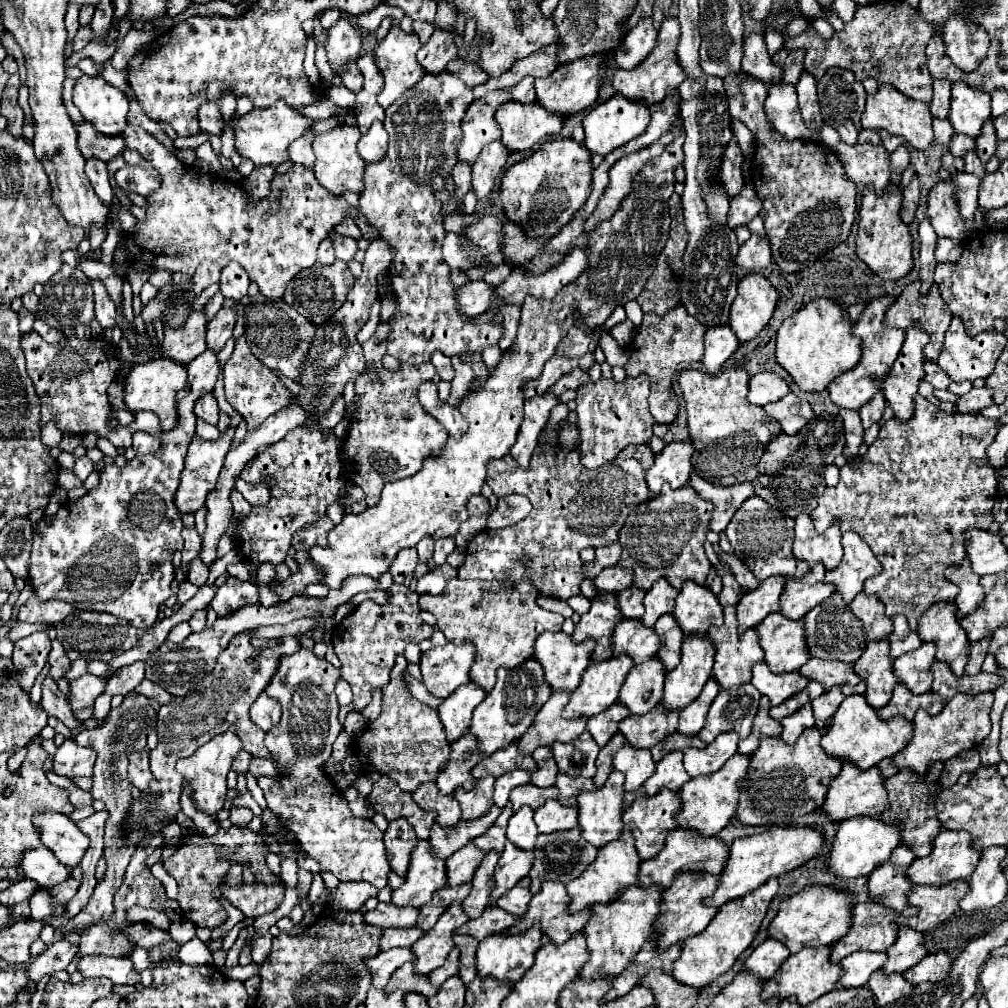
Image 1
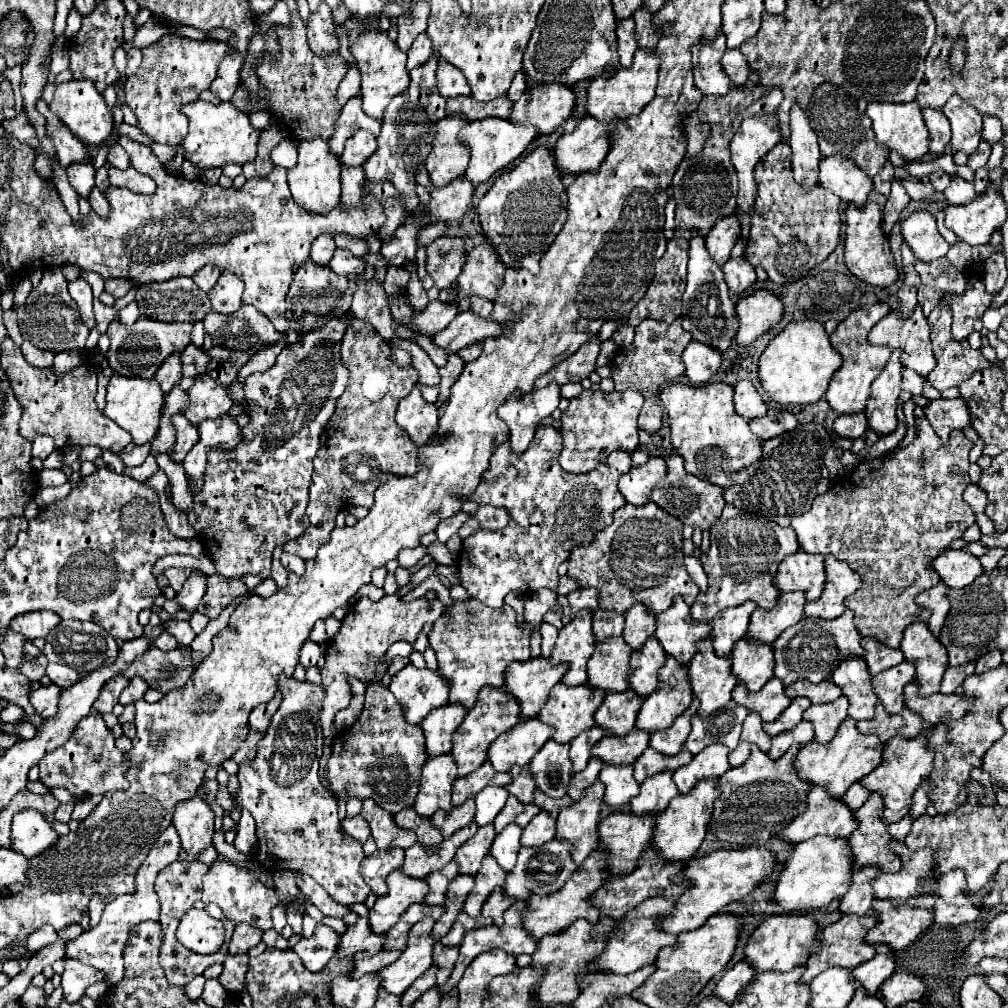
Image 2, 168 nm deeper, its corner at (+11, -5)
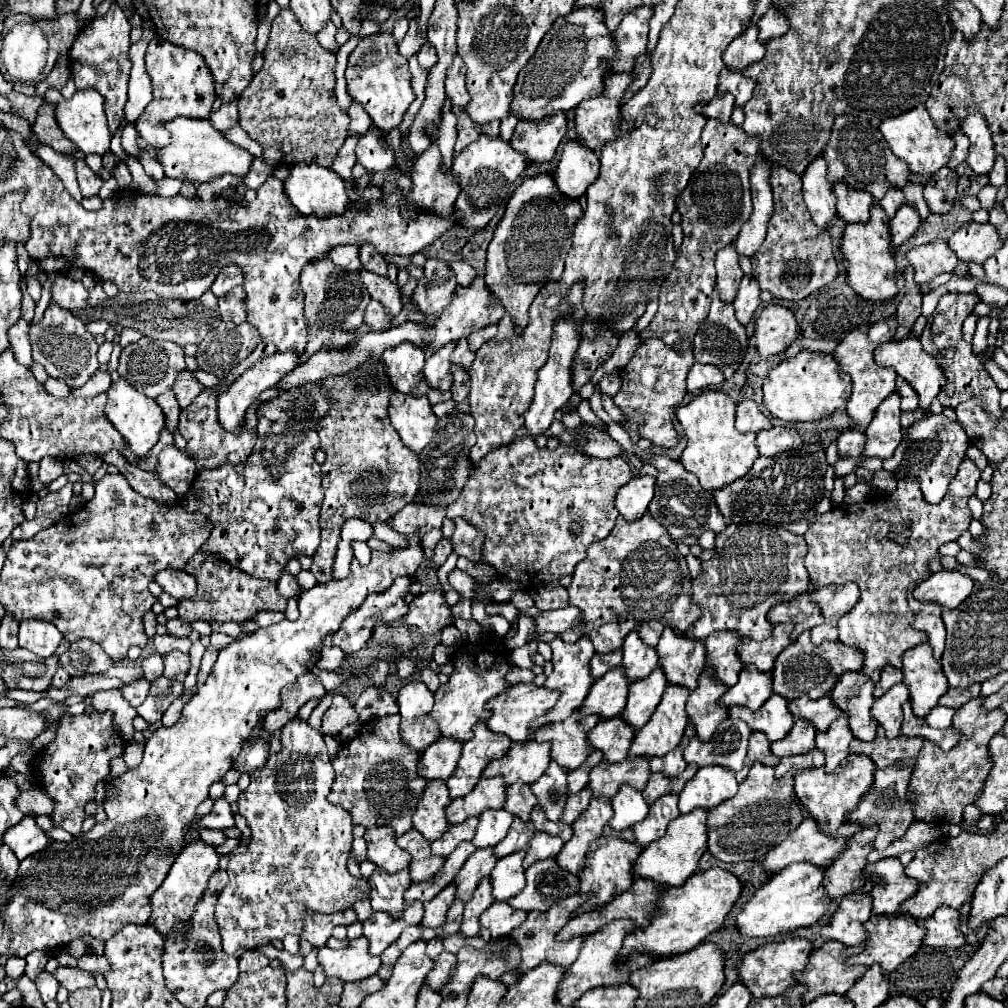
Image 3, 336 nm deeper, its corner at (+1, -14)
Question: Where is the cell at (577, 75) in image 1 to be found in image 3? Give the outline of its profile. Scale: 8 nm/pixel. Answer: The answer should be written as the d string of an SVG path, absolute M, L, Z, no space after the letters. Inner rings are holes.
M562 112L546 116L540 122L518 122L510 144L522 152L528 162L546 164L554 160L556 148L566 134L566 116Z

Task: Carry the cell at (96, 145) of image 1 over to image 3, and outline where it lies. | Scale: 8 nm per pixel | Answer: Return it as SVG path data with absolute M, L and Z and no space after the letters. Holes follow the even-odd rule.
M42 104L38 108L36 120L32 124L32 132L36 134L38 142L54 148L60 154L70 154L74 150L74 144L70 144L70 140L66 140L66 136L62 136L64 132L58 128L56 118L54 118L54 104Z

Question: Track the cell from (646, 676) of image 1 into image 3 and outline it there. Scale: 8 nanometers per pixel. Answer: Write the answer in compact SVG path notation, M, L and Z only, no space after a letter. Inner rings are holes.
M620 718L600 720L590 732L588 742L592 750L600 750L606 762L622 762L628 756L634 730Z

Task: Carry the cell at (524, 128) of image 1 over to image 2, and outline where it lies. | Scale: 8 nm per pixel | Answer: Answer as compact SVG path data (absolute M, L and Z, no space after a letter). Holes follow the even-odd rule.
M484 117L484 119L472 121L470 125L466 125L460 131L460 141L464 145L468 145L470 151L472 151L470 163L468 163L468 169L466 169L466 177L474 185L480 185L482 181L490 179L496 171L500 171L500 169L508 167L510 163L514 163L534 137L536 137L536 131L532 131L532 127L520 125L520 123L512 123L510 119Z

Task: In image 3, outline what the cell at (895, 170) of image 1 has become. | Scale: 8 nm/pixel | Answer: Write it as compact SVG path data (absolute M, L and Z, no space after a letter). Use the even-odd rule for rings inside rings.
M896 188L888 190L886 196L880 200L880 206L882 206L884 212L888 214L888 218L894 218L896 210L898 210L902 204L904 204L904 194L902 194L900 190L896 190Z

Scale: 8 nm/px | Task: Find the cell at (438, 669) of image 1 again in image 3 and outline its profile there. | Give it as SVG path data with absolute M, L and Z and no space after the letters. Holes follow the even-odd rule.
M412 680L408 682L400 692L398 692L398 712L402 716L400 720L400 736L402 736L402 742L408 744L408 748L414 748L416 752L422 752L426 746L434 744L438 738L440 738L440 732L438 732L438 724L434 720L430 720L430 708L434 704L434 694L426 688L424 682L418 682L418 680Z

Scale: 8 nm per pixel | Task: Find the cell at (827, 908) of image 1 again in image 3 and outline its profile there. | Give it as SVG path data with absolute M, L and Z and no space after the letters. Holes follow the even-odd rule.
M788 938L782 942L764 944L742 958L742 962L738 964L738 980L746 984L752 998L780 996L784 990L796 984L792 978L792 972L800 972L802 968L806 968L810 952L812 952L812 944L806 938Z

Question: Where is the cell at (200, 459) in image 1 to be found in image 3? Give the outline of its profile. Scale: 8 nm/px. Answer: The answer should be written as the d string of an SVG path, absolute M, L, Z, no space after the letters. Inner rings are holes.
M274 352L262 360L258 360L252 368L248 368L242 376L238 376L234 380L234 384L220 394L218 398L218 420L222 424L222 428L226 428L228 432L238 432L240 426L244 424L244 414L246 408L266 390L272 388L274 384L278 384L288 372L292 372L296 366L300 364L300 354L296 352Z

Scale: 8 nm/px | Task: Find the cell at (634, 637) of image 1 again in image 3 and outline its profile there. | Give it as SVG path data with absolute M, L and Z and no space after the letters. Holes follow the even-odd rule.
M618 666L592 684L578 712L582 712L582 718L596 714L602 720L610 720L622 714L626 696L628 696L628 678L624 676L624 668Z

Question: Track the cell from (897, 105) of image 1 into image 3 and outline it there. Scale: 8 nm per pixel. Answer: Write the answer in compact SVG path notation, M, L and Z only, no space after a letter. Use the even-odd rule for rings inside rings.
M924 104L916 106L914 110L906 112L906 114L896 116L896 118L886 118L880 124L880 132L886 138L894 156L904 160L912 172L924 174L924 176L930 176L930 174L938 172L942 166L946 166L950 156L952 156L952 150L954 150L952 136L934 126L934 122L930 120L930 114L926 112Z

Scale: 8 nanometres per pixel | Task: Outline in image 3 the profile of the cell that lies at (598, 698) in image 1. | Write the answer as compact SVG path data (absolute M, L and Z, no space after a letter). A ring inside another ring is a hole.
M578 712L556 724L548 724L536 732L536 742L550 742L550 758L562 768L576 770L590 754L590 744L586 740L588 730L598 724L598 716L590 716L584 722L578 722Z

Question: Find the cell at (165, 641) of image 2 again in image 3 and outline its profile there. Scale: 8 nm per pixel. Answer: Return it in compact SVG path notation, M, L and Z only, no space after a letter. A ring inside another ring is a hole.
M170 652L164 656L164 676L182 682L190 670L190 656L184 652Z

